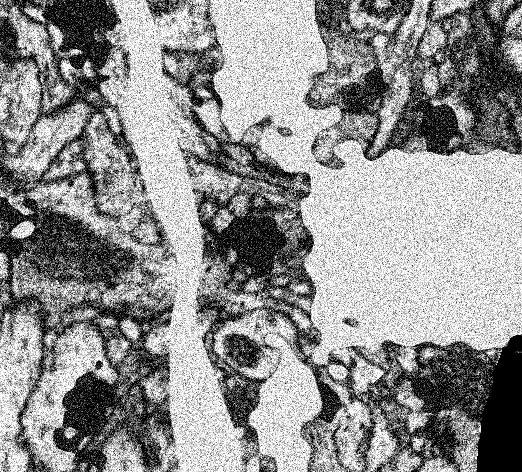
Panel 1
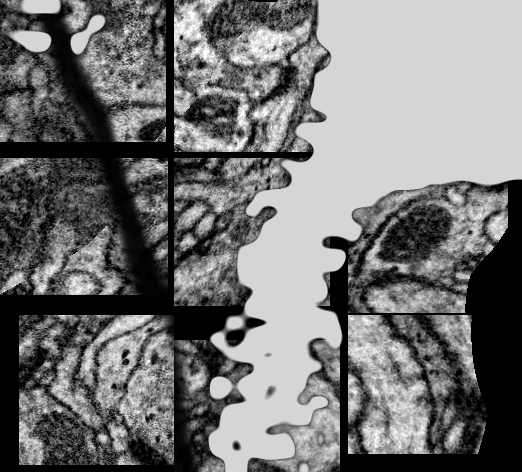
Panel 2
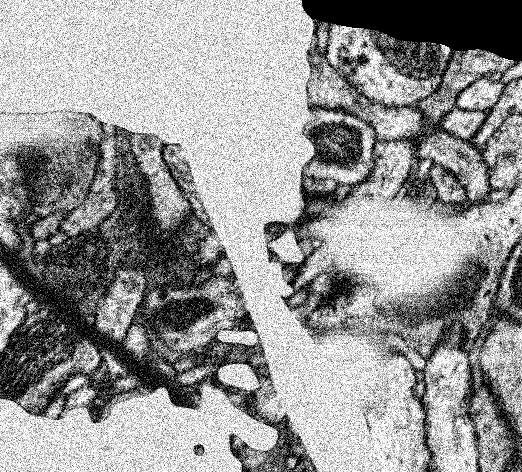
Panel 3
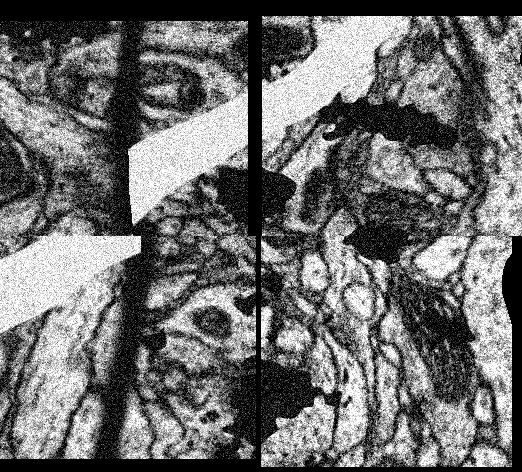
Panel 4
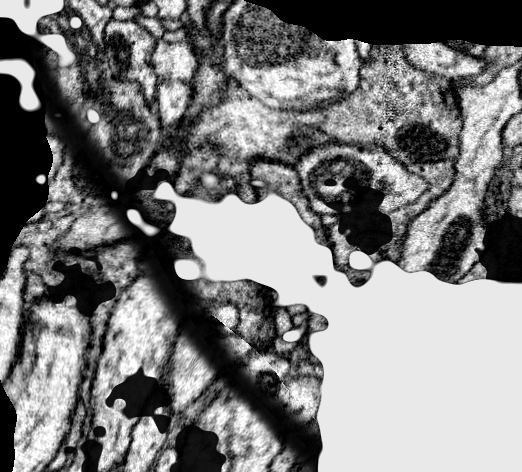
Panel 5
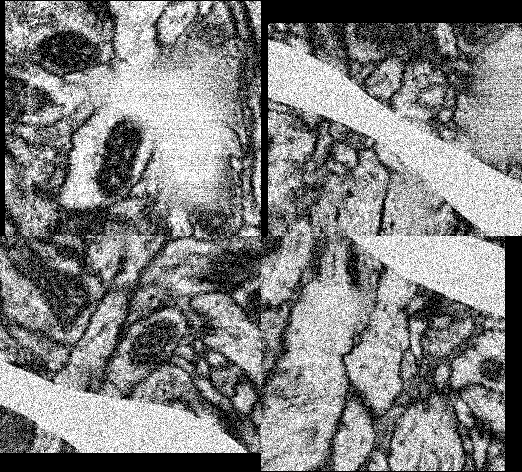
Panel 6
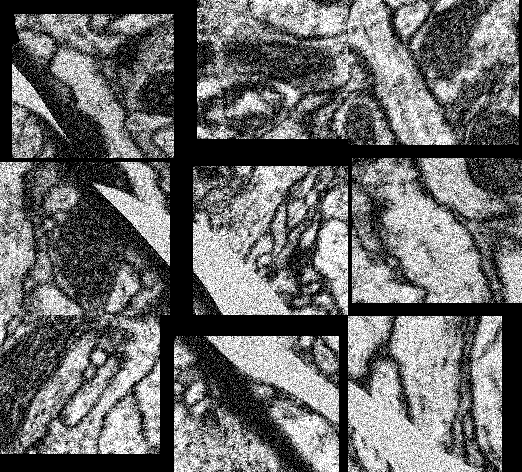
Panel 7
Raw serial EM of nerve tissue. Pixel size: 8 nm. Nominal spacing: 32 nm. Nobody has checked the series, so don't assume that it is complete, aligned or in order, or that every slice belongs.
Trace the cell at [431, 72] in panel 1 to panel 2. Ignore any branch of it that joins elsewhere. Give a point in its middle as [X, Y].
[39, 78]

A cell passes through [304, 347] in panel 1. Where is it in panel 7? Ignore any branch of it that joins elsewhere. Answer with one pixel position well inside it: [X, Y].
[197, 392]

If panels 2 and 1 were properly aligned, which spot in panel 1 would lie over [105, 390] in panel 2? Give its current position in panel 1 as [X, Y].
[359, 459]

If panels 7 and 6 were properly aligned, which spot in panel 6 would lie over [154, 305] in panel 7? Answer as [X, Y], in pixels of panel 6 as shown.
[416, 44]

